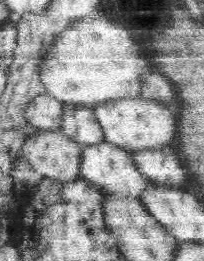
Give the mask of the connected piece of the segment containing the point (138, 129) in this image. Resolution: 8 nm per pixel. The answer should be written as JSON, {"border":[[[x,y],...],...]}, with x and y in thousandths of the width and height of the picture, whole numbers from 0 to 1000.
{"border":[[[706,375],[578,379],[451,418],[510,498],[515,540],[647,590],[828,567],[873,513],[873,444],[804,406]]]}

